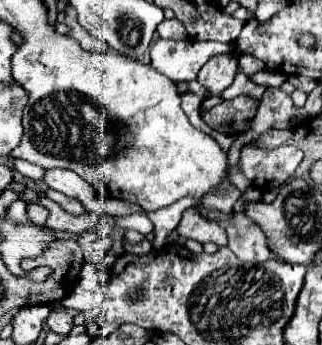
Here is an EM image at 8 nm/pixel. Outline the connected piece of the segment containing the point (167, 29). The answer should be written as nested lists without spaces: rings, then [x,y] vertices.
[[[170,18],[170,20],[162,20],[158,24],[158,36],[160,38],[170,38],[170,40],[186,40],[188,34],[186,34],[186,28],[182,26],[180,20],[176,18]]]

